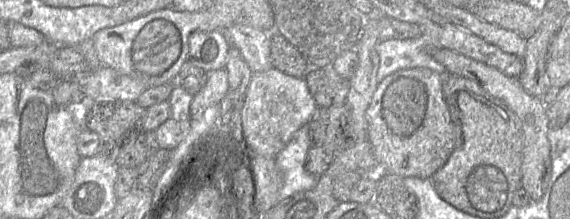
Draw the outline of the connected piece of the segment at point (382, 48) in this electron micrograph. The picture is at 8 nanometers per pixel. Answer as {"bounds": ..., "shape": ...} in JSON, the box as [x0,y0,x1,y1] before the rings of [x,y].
{"bounds":[376,37,447,82],"shape":[[[426,37],[379,42],[376,46],[379,56],[377,82],[397,71],[413,68],[426,68],[445,75],[447,70],[432,57],[432,49]]]}

